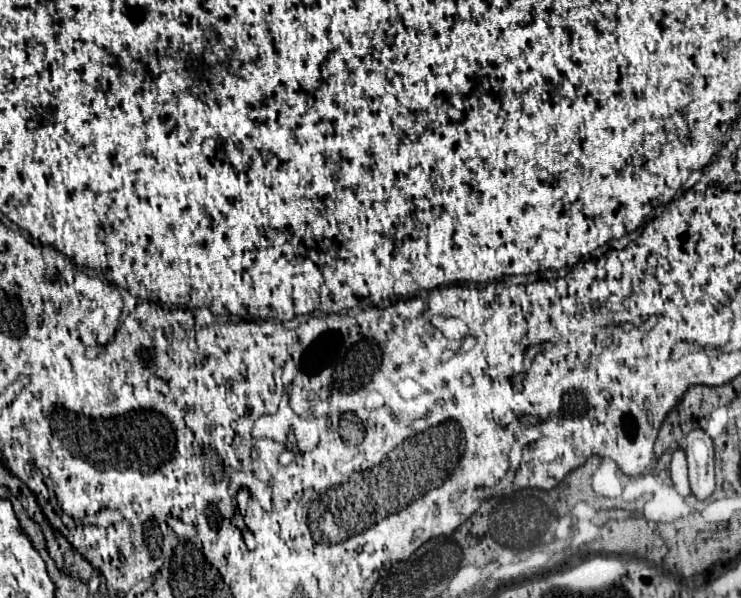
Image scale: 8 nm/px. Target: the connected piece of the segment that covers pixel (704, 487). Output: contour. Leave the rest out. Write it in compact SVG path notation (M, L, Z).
M702 429L686 435L686 457L690 471L690 489L696 499L704 501L714 493L714 445Z

